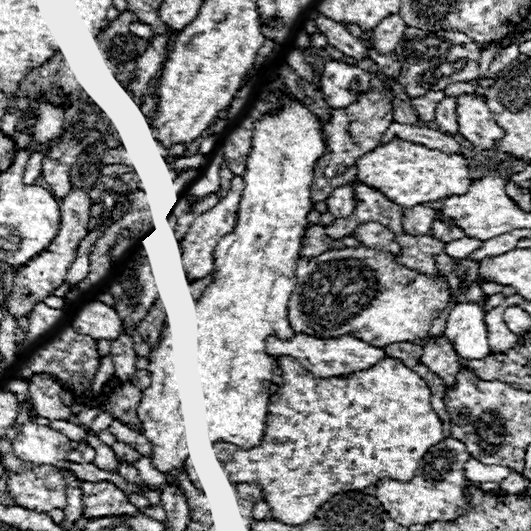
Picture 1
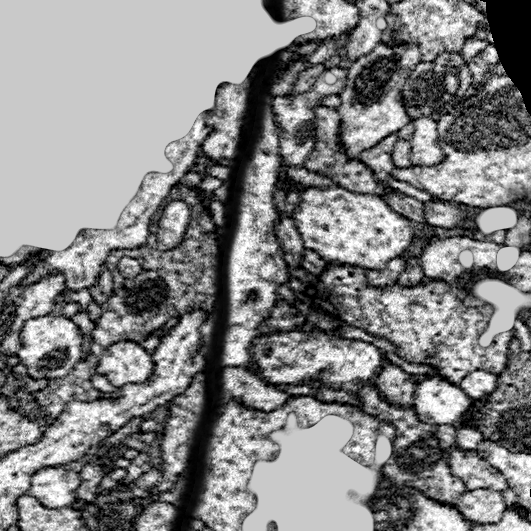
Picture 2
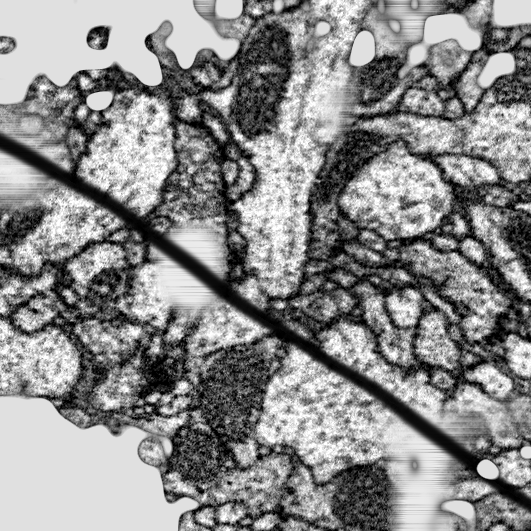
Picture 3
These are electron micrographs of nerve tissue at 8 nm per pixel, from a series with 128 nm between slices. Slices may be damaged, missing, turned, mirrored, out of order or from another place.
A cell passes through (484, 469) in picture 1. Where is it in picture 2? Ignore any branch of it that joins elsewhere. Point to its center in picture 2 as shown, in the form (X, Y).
(514, 528)

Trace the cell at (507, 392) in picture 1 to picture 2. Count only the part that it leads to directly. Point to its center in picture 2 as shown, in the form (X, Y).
(419, 461)

